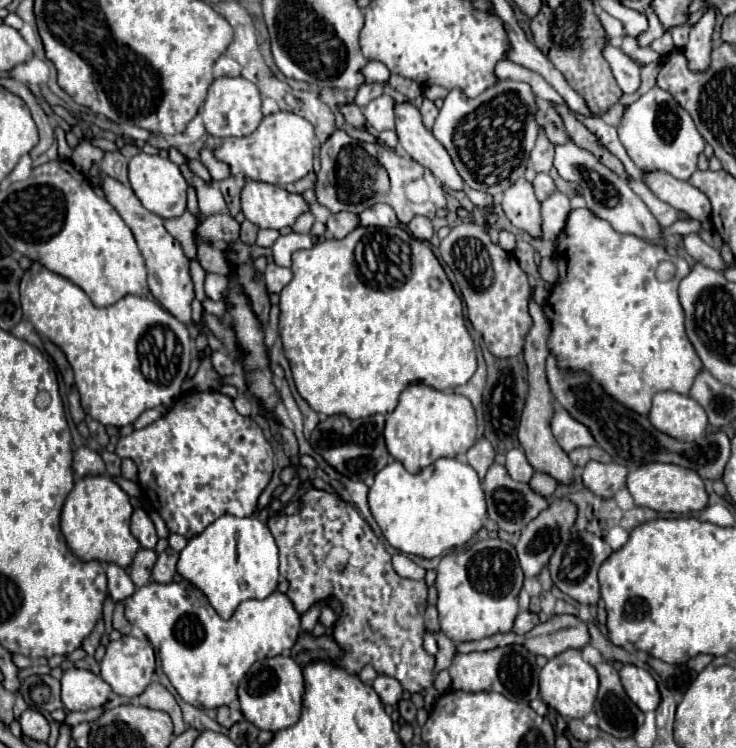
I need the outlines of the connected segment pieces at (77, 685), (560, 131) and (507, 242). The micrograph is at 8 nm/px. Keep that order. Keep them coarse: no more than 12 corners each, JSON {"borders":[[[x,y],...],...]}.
{"borders":[[[90,670],[62,676],[64,708],[86,712],[106,704],[112,688]],[[554,108],[538,110],[538,126],[552,144],[568,140]],[[500,230],[498,244],[506,252],[516,246],[516,236],[512,232]]]}

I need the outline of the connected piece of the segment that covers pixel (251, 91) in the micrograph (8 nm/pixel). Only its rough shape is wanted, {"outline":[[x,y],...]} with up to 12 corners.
{"outline":[[242,76],[216,78],[202,106],[206,132],[248,136],[260,92]]}

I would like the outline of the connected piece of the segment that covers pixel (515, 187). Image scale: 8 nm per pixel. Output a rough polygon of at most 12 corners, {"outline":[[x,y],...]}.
{"outline":[[522,178],[502,196],[516,228],[542,238],[540,202]]}

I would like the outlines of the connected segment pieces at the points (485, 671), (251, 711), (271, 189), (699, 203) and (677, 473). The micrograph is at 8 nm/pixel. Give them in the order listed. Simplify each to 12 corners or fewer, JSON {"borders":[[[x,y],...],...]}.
{"borders":[[[522,646],[456,654],[454,690],[538,698],[536,654]],[[254,662],[238,684],[244,718],[270,732],[298,722],[302,668]],[[248,180],[242,212],[258,228],[286,228],[308,204]],[[666,172],[646,174],[666,204],[702,222],[712,206],[704,192]],[[644,464],[626,486],[638,506],[698,512],[708,504],[698,472]]]}

